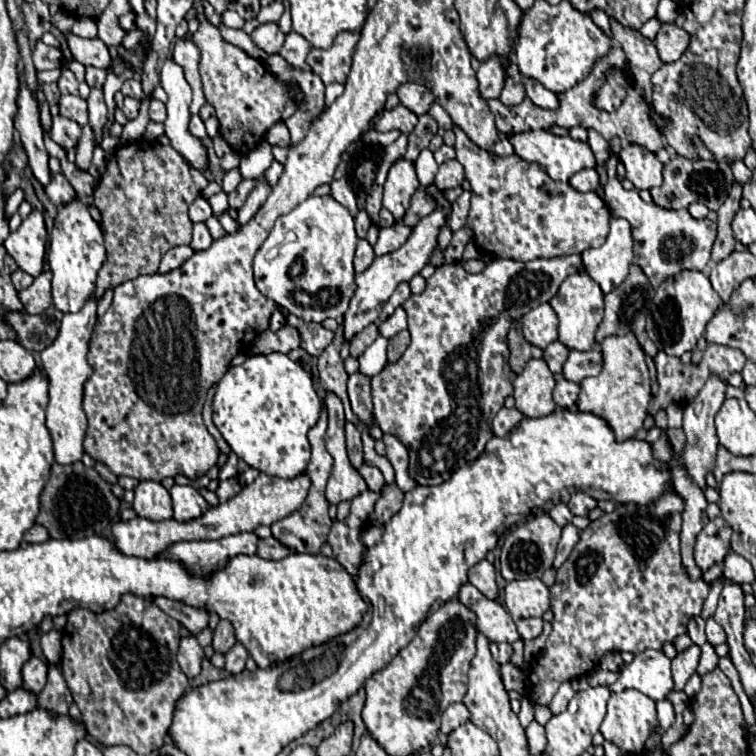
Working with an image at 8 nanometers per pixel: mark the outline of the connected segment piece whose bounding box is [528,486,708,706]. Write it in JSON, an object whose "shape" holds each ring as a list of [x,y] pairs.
{"shape":[[[668,486],[666,494],[656,502],[644,506],[624,504],[612,514],[590,522],[580,534],[580,542],[574,546],[570,558],[558,568],[556,582],[550,588],[552,594],[552,634],[546,640],[546,648],[536,664],[528,670],[530,692],[528,698],[536,706],[548,706],[556,688],[572,678],[584,676],[592,670],[606,652],[632,652],[638,654],[646,648],[662,650],[666,642],[674,642],[676,636],[686,634],[688,620],[700,616],[702,604],[708,596],[708,584],[692,580],[684,572],[680,560],[680,528],[682,528],[682,498]]]}

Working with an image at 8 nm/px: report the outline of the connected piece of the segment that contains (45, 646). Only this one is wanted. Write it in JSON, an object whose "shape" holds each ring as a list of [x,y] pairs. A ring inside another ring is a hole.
{"shape":[[[56,630],[48,632],[42,636],[42,650],[44,656],[48,658],[50,664],[58,664],[60,662],[60,654],[62,654],[62,644],[60,644],[60,634]]]}

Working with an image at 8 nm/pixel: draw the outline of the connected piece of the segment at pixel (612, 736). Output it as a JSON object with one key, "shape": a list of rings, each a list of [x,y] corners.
{"shape":[[[624,690],[618,694],[612,694],[608,700],[608,714],[600,726],[600,732],[606,740],[614,742],[622,754],[632,754],[632,752],[642,752],[644,742],[648,740],[652,728],[658,726],[658,716],[656,716],[656,704],[644,696],[642,692],[636,690]]]}

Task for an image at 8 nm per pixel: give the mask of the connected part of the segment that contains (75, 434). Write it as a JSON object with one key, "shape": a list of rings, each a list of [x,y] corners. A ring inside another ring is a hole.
{"shape":[[[90,296],[90,300],[84,304],[80,312],[64,314],[56,340],[42,352],[42,372],[50,382],[46,426],[54,442],[54,456],[58,464],[74,464],[84,454],[82,442],[88,428],[88,418],[82,410],[82,398],[84,398],[84,382],[92,376],[92,366],[88,364],[88,348],[98,318],[96,306],[98,306],[96,296]]]}

